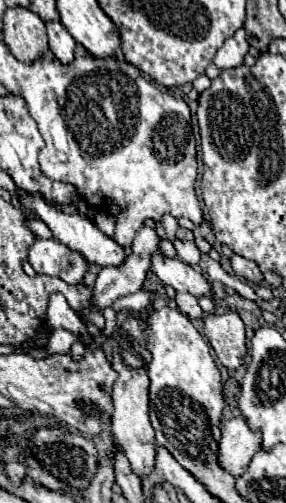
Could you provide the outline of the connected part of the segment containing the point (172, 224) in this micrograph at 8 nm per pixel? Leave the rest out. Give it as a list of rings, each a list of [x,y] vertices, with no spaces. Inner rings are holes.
[[[167,214],[162,217],[161,224],[165,229],[166,238],[170,242],[173,242],[173,240],[176,238],[176,232],[179,228],[177,219]]]

